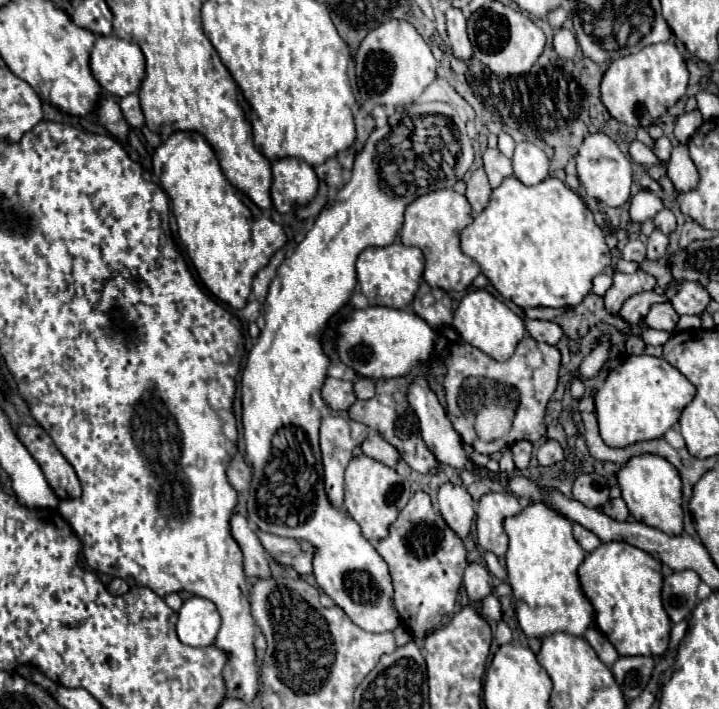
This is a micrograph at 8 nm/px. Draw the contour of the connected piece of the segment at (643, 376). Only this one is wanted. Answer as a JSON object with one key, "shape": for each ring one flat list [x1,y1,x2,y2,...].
{"shape":[[629,356,609,370,603,388,595,394,595,414,599,432,607,446,625,448,627,444,661,438,677,424,683,408,695,398,695,386,669,362,655,356]]}

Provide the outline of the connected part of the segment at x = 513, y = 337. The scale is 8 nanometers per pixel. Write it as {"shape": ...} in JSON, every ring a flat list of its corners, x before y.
{"shape":[[469,290,463,296,459,308,455,310,453,328,461,334,461,338,465,342,469,342,471,346,479,348,481,352,493,356,495,360,507,360,515,352,517,342,525,334,523,320,513,310,509,310,501,300,497,300,493,294,489,294,487,290]]}

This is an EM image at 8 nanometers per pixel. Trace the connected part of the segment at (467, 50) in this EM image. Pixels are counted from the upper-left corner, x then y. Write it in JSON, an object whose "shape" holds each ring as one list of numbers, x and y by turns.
{"shape":[[449,8,445,12,447,18,447,34,449,34,449,44,455,52,457,58,469,60,473,54,471,42,467,38,467,20,459,8]]}

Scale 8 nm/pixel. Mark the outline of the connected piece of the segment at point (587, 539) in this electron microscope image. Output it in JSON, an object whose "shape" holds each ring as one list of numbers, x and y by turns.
{"shape":[[573,524,573,536,575,536,575,540,581,544,581,548,585,552,591,552,591,550,595,550,601,544,601,540,591,530,583,528,581,524]]}

